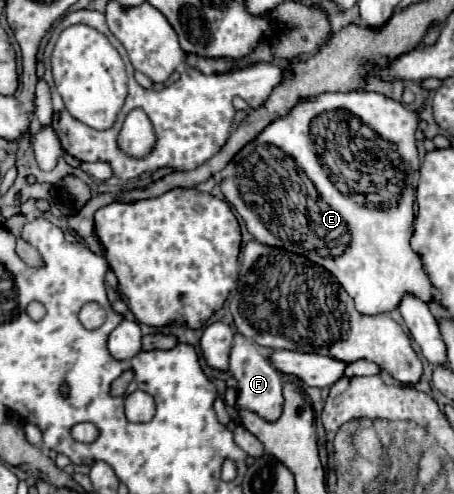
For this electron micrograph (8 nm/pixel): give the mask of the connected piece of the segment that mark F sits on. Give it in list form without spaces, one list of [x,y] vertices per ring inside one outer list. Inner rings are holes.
[[[237,334],[235,344],[231,348],[229,370],[237,380],[237,406],[259,414],[267,422],[277,422],[283,412],[283,402],[285,402],[283,400],[283,382],[279,378],[279,372],[267,362],[261,346],[253,344],[249,338]]]

